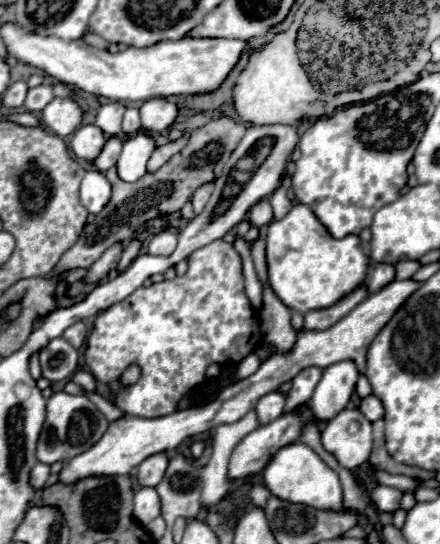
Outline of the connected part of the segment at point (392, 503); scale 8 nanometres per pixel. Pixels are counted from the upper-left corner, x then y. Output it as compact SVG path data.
M378 485L372 491L374 505L378 507L378 511L384 511L384 513L394 513L400 507L400 499L402 499L402 491L388 485Z

